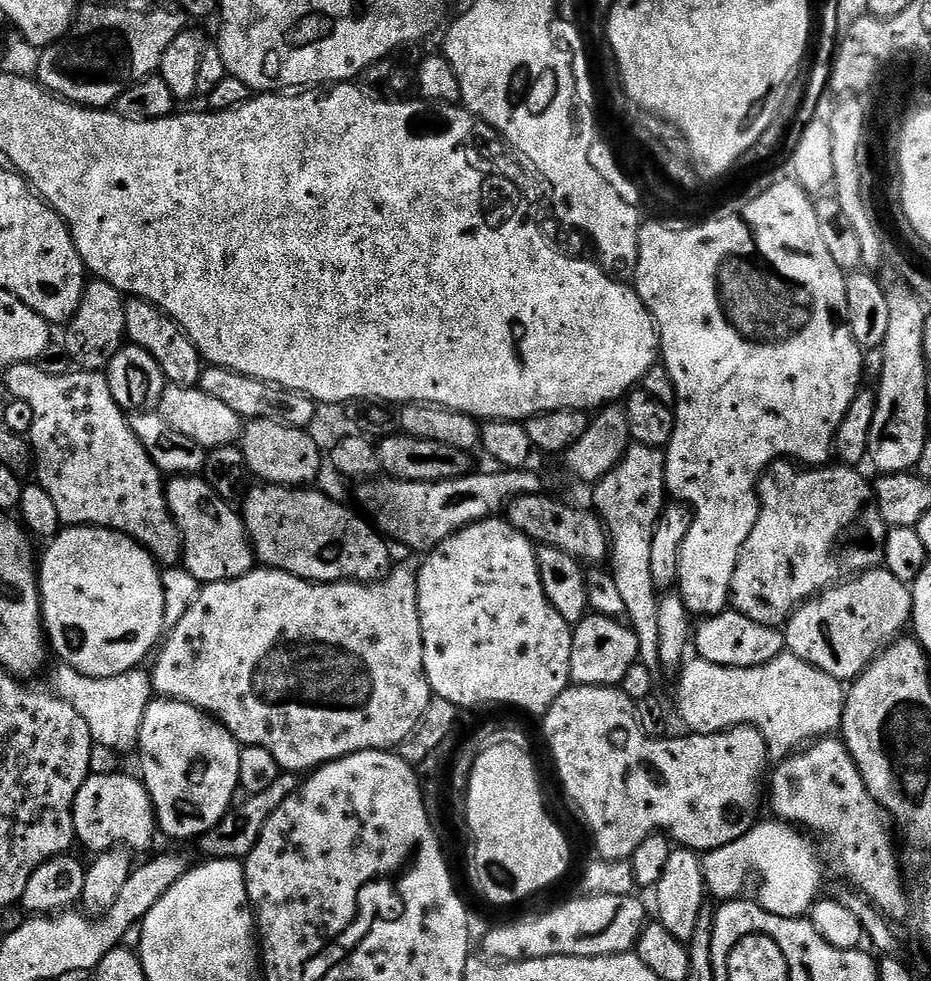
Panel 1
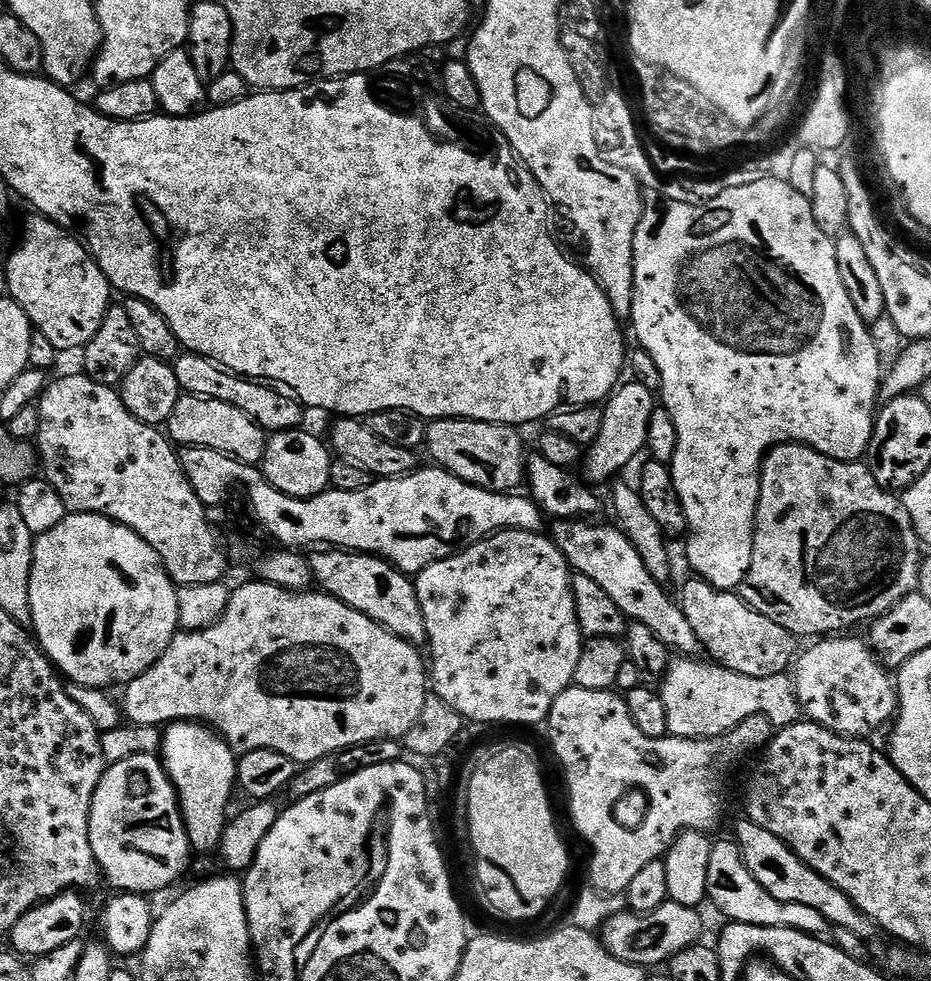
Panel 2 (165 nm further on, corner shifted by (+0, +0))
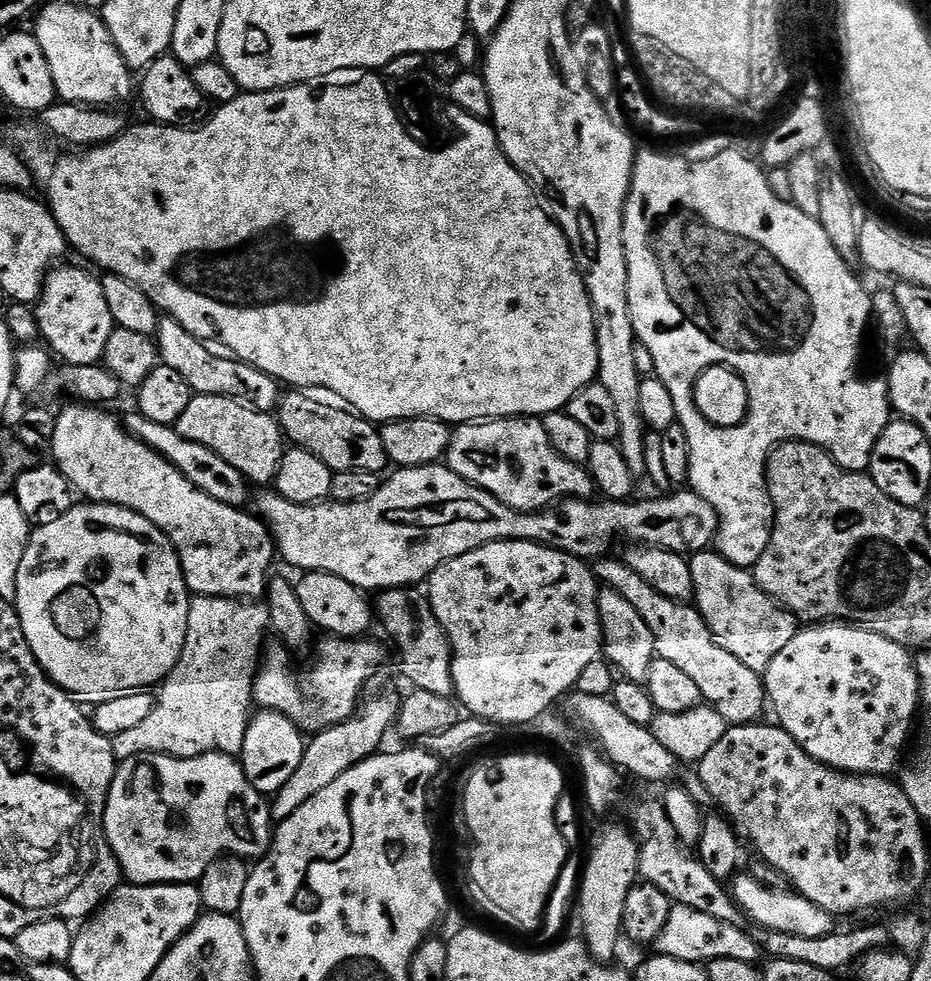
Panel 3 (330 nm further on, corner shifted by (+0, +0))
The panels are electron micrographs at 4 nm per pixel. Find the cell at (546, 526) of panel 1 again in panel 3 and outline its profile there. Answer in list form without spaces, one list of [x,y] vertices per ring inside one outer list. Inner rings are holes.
[[[601,558],[595,561],[594,575],[601,585],[618,590],[618,594],[622,594],[622,598],[626,598],[626,602],[630,602],[638,614],[642,614],[646,626],[650,626],[650,634],[654,634],[657,657],[666,662],[674,662],[674,666],[678,666],[686,678],[691,678],[698,685],[703,703],[722,714],[725,725],[757,723],[763,717],[760,715],[764,708],[766,712],[766,693],[761,673],[738,662],[730,650],[722,650],[699,608],[658,594],[658,590],[642,582],[642,578],[638,578],[638,574],[634,574],[634,570],[630,570],[623,559],[612,559]]]

